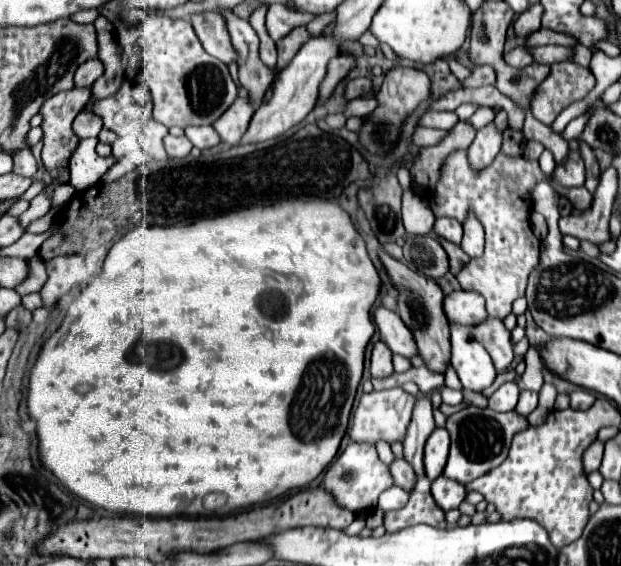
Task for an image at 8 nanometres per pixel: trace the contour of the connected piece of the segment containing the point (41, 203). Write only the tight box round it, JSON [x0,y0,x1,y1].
[19,194,51,230]

